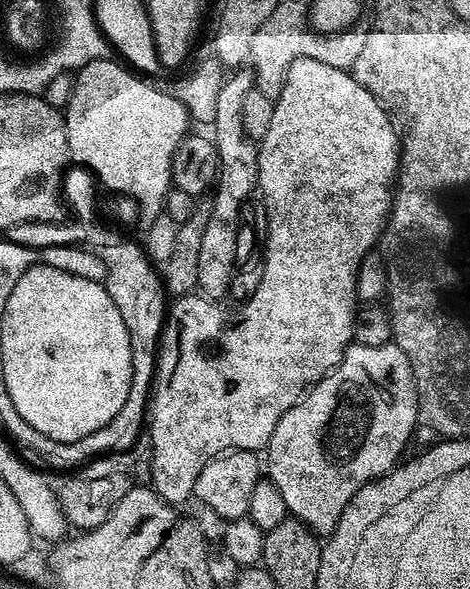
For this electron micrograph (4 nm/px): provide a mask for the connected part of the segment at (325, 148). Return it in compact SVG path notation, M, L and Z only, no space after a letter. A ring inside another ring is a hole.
M296 58L294 62L287 68L287 76L283 80L283 88L279 92L279 96L273 103L273 111L271 112L271 128L267 128L267 136L263 136L259 140L257 147L257 190L261 198L265 201L265 218L269 221L269 239L265 242L265 271L261 274L261 279L257 282L257 287L253 290L253 295L249 298L249 303L241 310L241 315L237 319L225 318L222 322L217 322L217 306L216 301L210 300L204 296L181 296L176 299L177 302L168 307L167 317L165 318L165 328L161 331L160 345L157 352L156 374L153 375L153 383L151 389L151 401L147 407L147 438L153 441L153 482L151 481L152 489L156 490L157 494L164 502L172 502L180 504L180 502L190 501L193 485L195 480L199 480L199 472L203 472L203 468L211 459L216 458L218 454L224 454L230 450L251 450L261 452L268 447L271 436L275 432L275 428L279 424L282 416L296 404L298 398L304 395L309 387L327 377L333 370L336 370L338 364L343 360L345 351L349 349L354 341L354 327L359 321L359 313L357 314L357 306L359 307L359 299L357 296L358 274L361 271L361 264L366 258L370 257L373 245L381 238L381 233L384 235L387 230L387 223L391 215L394 213L395 207L395 191L399 186L399 171L403 166L403 142L399 137L398 127L395 125L394 119L391 117L388 110L377 101L377 97L371 92L367 92L367 88L363 88L363 84L359 84L357 79L353 77L349 70L340 70L331 64L323 64L323 60L315 60L314 58Z

